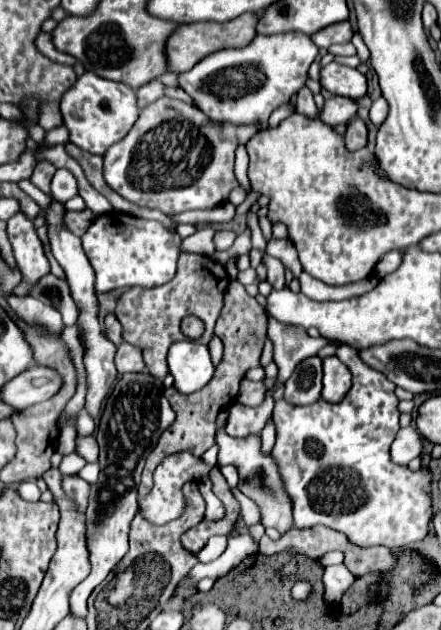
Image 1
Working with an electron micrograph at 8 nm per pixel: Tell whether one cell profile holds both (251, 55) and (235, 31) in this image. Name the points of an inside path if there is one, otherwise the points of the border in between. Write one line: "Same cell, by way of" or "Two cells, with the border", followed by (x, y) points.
Two cells, with the border (178, 74), (190, 71), (197, 63), (206, 59), (211, 53), (225, 49), (242, 49), (247, 47), (258, 34)

